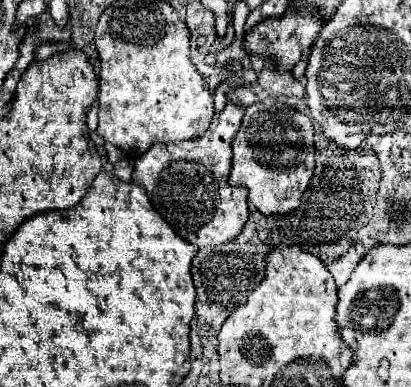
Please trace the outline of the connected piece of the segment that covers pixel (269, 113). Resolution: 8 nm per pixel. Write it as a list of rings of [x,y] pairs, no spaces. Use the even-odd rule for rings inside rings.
[[[265,97],[245,109],[239,133],[233,139],[233,167],[229,185],[243,185],[249,191],[249,203],[263,215],[287,215],[301,203],[313,169],[313,125],[309,117],[289,107],[281,99]],[[297,167],[297,171],[287,171]]]

